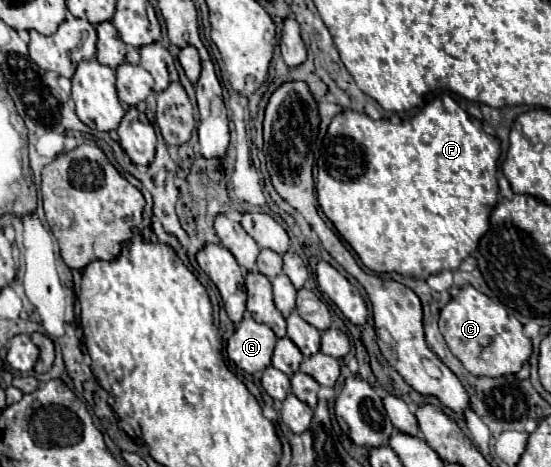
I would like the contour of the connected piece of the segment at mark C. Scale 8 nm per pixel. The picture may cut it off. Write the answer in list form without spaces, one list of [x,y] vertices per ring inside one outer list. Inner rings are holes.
[[[464,285],[458,297],[450,299],[450,303],[440,311],[438,325],[450,351],[460,359],[466,371],[476,377],[518,373],[532,353],[532,343],[522,333],[522,323],[510,315],[506,307],[476,291],[472,285]]]

